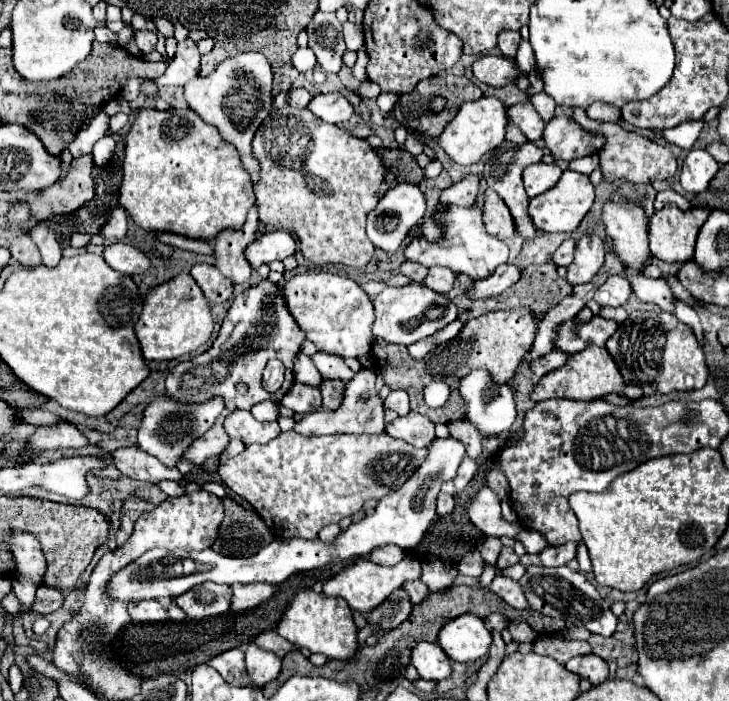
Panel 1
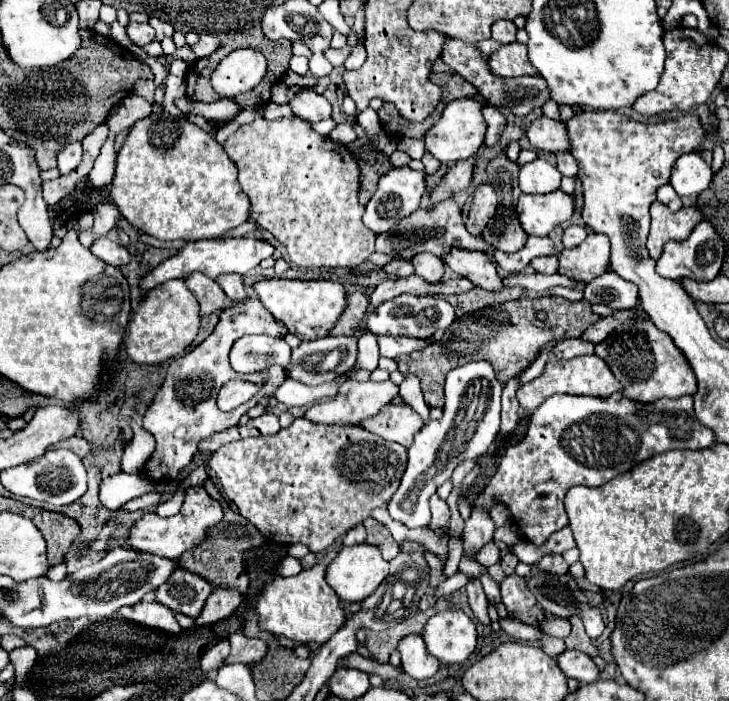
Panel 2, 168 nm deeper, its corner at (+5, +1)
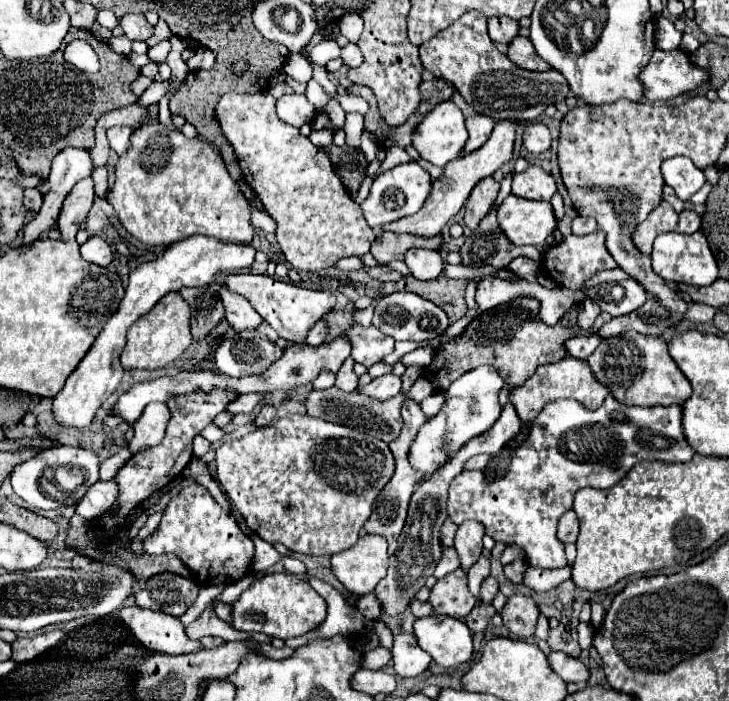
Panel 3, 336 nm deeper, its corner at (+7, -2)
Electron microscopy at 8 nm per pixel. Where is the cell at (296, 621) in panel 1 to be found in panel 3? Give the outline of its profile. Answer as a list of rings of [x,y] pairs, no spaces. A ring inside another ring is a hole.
[[[263,574],[231,604],[231,624],[237,630],[263,632],[273,638],[295,638],[315,630],[327,616],[325,600],[295,574]]]

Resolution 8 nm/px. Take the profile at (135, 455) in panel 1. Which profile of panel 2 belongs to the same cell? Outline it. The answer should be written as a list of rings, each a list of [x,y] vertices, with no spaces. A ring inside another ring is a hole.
[[[69,437],[65,441],[61,441],[59,445],[53,445],[53,447],[61,447],[61,449],[69,449],[73,453],[77,453],[81,459],[85,459],[87,455],[93,453],[93,445],[81,437]]]

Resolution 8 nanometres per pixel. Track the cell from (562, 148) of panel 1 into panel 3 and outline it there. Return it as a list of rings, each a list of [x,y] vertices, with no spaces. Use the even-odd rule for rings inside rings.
[[[541,122],[537,124],[527,124],[525,132],[523,132],[523,146],[531,152],[531,154],[541,154],[549,150],[549,128]]]

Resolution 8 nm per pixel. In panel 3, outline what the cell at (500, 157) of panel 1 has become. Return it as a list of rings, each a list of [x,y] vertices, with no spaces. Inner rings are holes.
[[[493,208],[461,244],[461,250],[459,250],[461,264],[473,266],[473,268],[493,266],[493,268],[503,270],[517,256],[533,254],[533,258],[539,260],[541,258],[539,250],[533,250],[529,246],[515,246],[505,238],[505,234],[499,230],[495,222],[495,212],[497,208]]]

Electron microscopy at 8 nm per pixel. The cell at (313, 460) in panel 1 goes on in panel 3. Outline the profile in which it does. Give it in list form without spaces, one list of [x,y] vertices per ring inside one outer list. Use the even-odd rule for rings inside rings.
[[[289,414],[271,422],[267,428],[257,428],[239,440],[225,442],[217,450],[215,464],[221,490],[255,534],[271,544],[281,542],[291,552],[315,556],[331,556],[357,542],[359,530],[371,516],[375,496],[383,490],[395,470],[393,454],[383,440],[299,414]]]

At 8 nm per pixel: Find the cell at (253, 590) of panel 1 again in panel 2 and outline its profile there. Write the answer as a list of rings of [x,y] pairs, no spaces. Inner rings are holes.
[[[217,587],[209,595],[201,615],[197,617],[197,625],[209,625],[217,623],[221,619],[227,619],[243,601],[243,593],[235,587]]]

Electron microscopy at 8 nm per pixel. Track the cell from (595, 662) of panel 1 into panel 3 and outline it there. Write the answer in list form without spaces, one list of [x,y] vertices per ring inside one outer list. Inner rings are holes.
[[[551,652],[547,660],[551,670],[565,682],[587,682],[589,678],[589,668],[579,658],[571,658],[565,652]]]

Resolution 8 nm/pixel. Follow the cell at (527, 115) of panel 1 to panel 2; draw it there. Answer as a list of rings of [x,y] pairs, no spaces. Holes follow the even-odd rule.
[[[489,103],[483,107],[483,117],[485,117],[487,125],[489,125],[489,129],[485,133],[485,143],[483,145],[495,145],[497,139],[501,137],[501,133],[507,127],[507,119],[505,119],[505,115],[497,107],[493,107]]]

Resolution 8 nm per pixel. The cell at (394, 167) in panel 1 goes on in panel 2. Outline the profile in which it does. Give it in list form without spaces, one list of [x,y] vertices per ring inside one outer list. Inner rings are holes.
[[[357,139],[357,141],[349,143],[347,149],[353,153],[353,157],[359,163],[359,169],[361,169],[359,201],[363,205],[367,205],[367,201],[373,197],[373,193],[377,189],[379,177],[389,173],[389,169],[393,169],[393,165],[391,165],[389,157],[375,143],[369,143],[365,139]]]

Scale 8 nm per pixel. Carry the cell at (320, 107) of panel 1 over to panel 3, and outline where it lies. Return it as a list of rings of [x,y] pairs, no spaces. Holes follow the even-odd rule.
[[[289,94],[289,96],[281,96],[275,102],[275,112],[277,112],[279,120],[283,120],[295,128],[301,128],[303,124],[307,124],[315,118],[317,110],[303,94]]]

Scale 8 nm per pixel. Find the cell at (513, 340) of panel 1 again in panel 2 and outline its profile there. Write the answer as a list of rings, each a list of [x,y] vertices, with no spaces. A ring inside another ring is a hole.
[[[543,297],[543,299],[517,299],[509,303],[499,303],[491,305],[489,313],[487,309],[463,315],[451,325],[441,339],[431,343],[423,351],[413,351],[411,355],[399,355],[395,357],[395,363],[399,371],[407,375],[415,375],[421,381],[421,389],[425,395],[425,403],[429,407],[439,407],[443,409],[443,385],[445,385],[445,375],[469,361],[489,361],[495,369],[495,375],[501,383],[507,383],[507,379],[519,375],[535,355],[543,349],[547,341],[559,339],[565,333],[569,337],[579,337],[585,327],[593,325],[599,317],[591,311],[589,301],[567,301],[563,297]],[[545,311],[547,319],[539,321],[537,313]]]

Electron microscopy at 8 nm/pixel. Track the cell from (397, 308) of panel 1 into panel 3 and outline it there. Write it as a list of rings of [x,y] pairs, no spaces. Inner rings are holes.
[[[393,292],[377,302],[373,324],[395,340],[433,340],[445,332],[449,320],[447,314],[437,304],[411,292]]]

